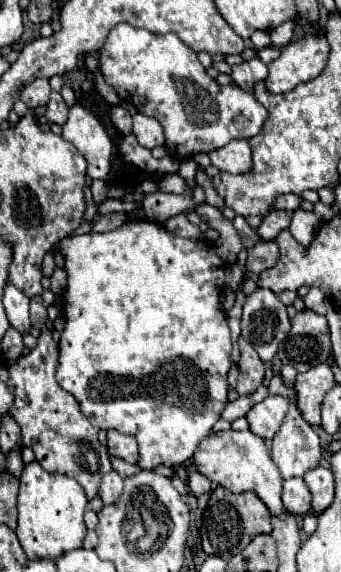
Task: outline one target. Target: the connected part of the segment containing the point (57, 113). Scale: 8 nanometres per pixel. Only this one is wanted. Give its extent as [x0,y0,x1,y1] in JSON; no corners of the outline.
[45,92,67,126]

